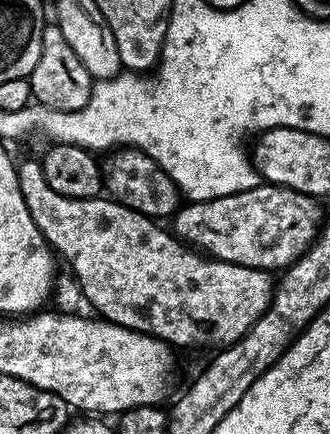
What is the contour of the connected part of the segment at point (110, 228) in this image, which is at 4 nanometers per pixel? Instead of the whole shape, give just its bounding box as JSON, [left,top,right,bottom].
[17,159,275,347]

